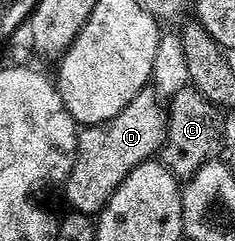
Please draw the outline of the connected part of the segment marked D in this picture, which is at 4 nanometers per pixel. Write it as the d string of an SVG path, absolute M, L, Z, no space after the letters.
M145 88L137 96L133 96L133 100L129 100L129 104L125 104L125 108L121 108L121 112L117 112L117 116L96 126L83 126L79 130L73 168L67 173L61 186L68 204L71 205L68 207L76 214L98 215L99 211L103 209L103 205L111 199L113 192L121 184L121 180L125 180L125 176L129 176L129 172L133 172L133 168L137 168L137 164L152 161L162 151L163 141L166 138L167 111L154 89L151 88Z

